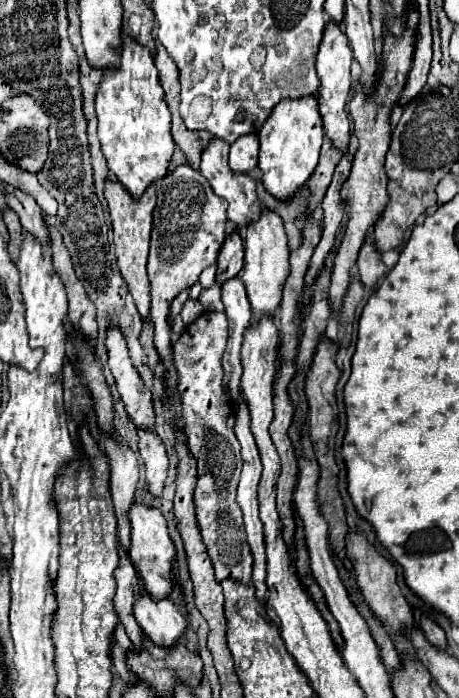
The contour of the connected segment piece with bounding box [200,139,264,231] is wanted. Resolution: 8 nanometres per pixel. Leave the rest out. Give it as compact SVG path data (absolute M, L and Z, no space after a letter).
M212 139L206 145L206 151L202 153L202 165L200 165L200 173L208 179L208 183L212 185L214 193L222 199L228 201L228 219L234 227L234 231L242 231L246 229L252 221L260 219L262 213L262 203L256 195L256 181L250 175L238 175L228 167L228 143L222 143L220 139Z

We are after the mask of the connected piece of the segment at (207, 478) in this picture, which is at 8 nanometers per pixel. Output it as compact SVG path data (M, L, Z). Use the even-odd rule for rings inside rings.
M204 311L192 325L188 325L182 337L174 343L174 363L178 367L178 393L182 393L184 435L188 449L198 463L198 481L194 489L196 519L212 561L216 579L238 579L242 583L252 581L252 553L246 541L242 509L236 501L238 475L242 471L240 443L234 435L236 411L230 407L222 391L222 355L228 339L228 319L224 313Z

